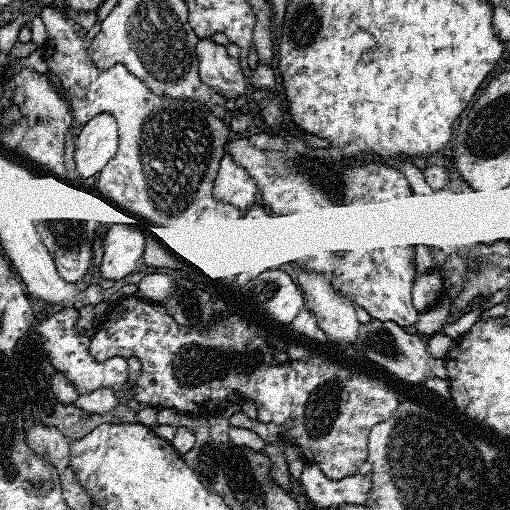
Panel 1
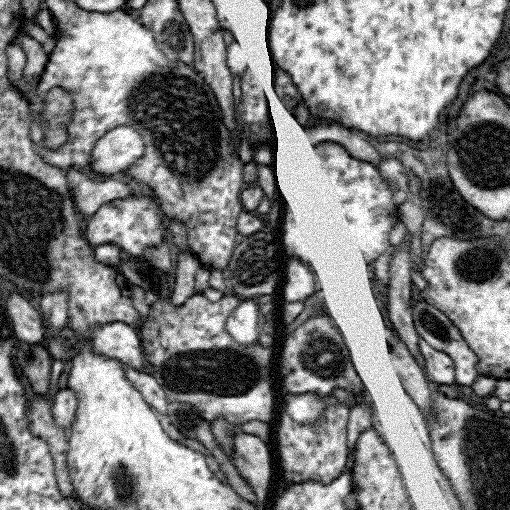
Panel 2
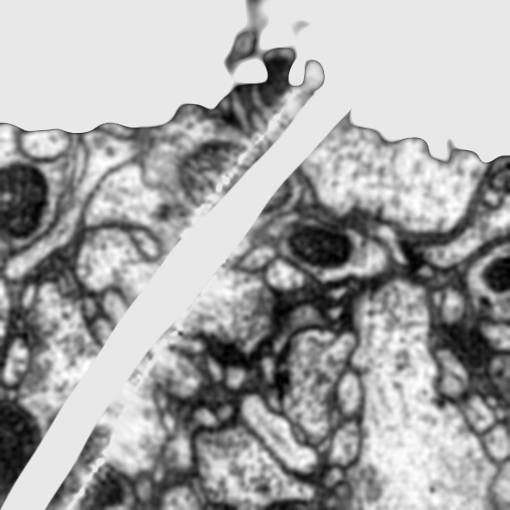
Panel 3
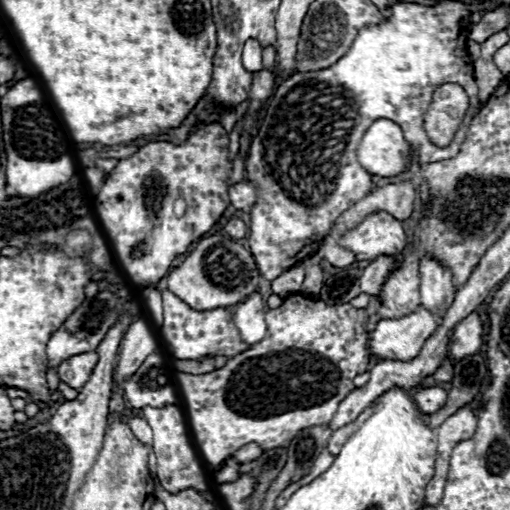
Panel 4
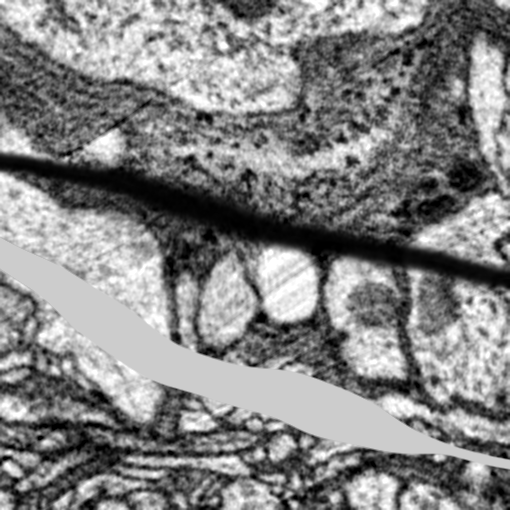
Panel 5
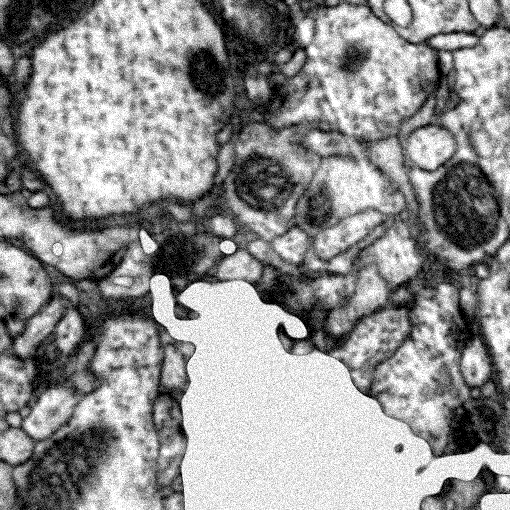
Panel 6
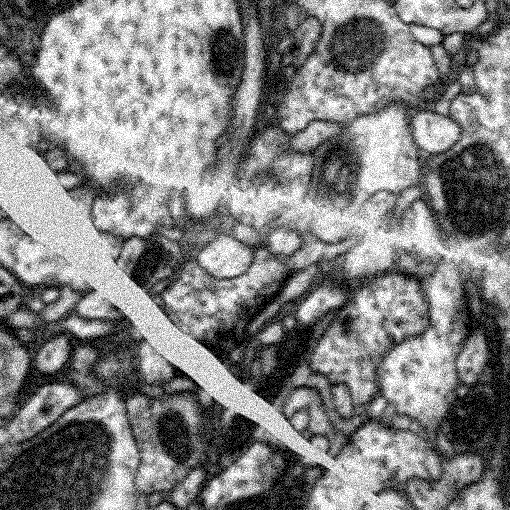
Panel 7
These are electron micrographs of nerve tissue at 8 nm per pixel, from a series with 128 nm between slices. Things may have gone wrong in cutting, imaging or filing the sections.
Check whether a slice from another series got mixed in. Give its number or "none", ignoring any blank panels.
5

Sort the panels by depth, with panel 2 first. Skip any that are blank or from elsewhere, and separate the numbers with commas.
2, 4, 1, 7, 6, 3

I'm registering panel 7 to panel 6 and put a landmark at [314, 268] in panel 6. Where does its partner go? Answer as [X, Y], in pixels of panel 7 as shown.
[320, 247]

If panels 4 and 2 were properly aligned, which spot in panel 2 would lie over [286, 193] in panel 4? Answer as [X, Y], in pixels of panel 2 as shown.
[206, 185]

